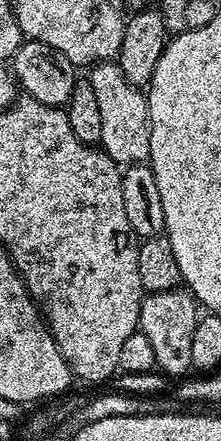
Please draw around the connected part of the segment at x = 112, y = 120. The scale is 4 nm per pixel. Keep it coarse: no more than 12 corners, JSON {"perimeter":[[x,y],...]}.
{"perimeter":[[113,60],[88,80],[101,149],[120,167],[149,162],[150,102]]}

